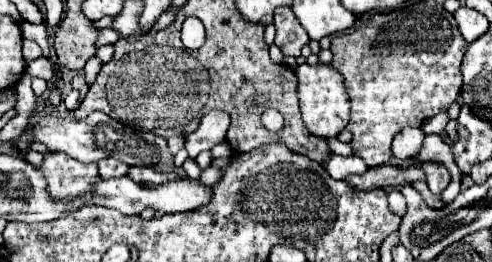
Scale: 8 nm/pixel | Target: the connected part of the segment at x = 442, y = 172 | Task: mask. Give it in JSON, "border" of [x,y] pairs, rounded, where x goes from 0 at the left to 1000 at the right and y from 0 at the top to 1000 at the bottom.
{"border":[[[870,618],[862,634],[862,656],[866,656],[866,695],[870,695],[870,718],[878,740],[894,740],[915,695],[915,664],[902,634],[886,634],[886,626]]]}

